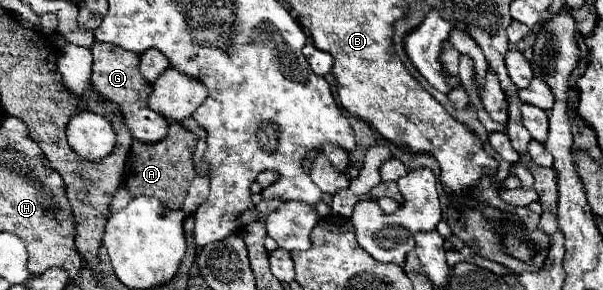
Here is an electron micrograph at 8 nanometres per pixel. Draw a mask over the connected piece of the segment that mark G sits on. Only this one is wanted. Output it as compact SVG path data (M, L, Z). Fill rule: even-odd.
M95 42L91 46L91 54L93 54L93 76L91 76L93 90L97 90L97 94L101 94L105 100L117 104L131 136L145 144L155 144L163 140L167 136L169 122L161 114L153 112L147 104L153 86L139 72L139 54L127 52L115 44L105 44L105 42Z

